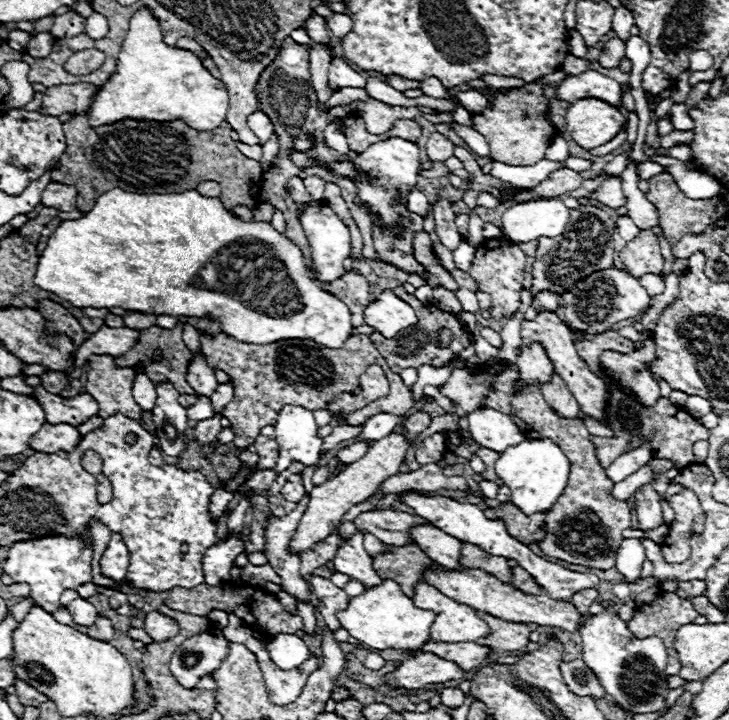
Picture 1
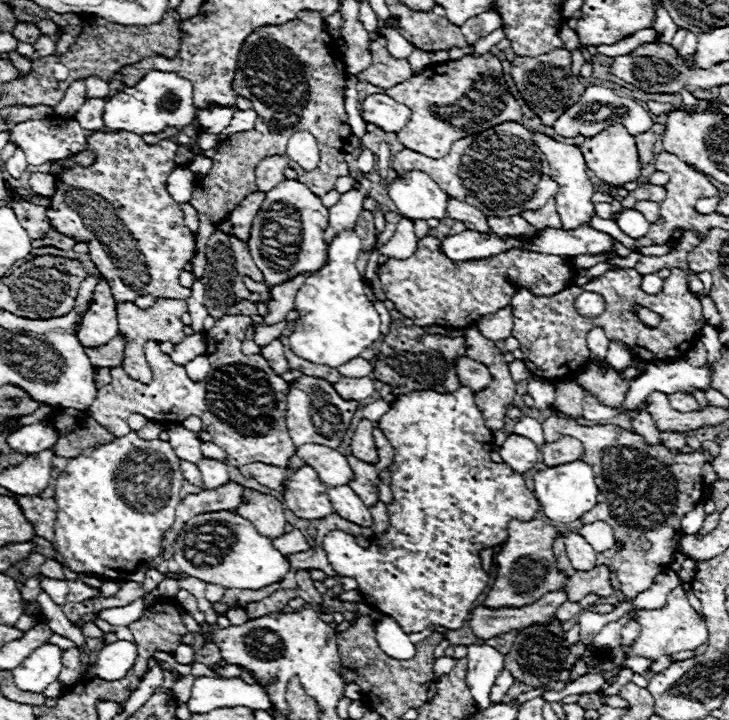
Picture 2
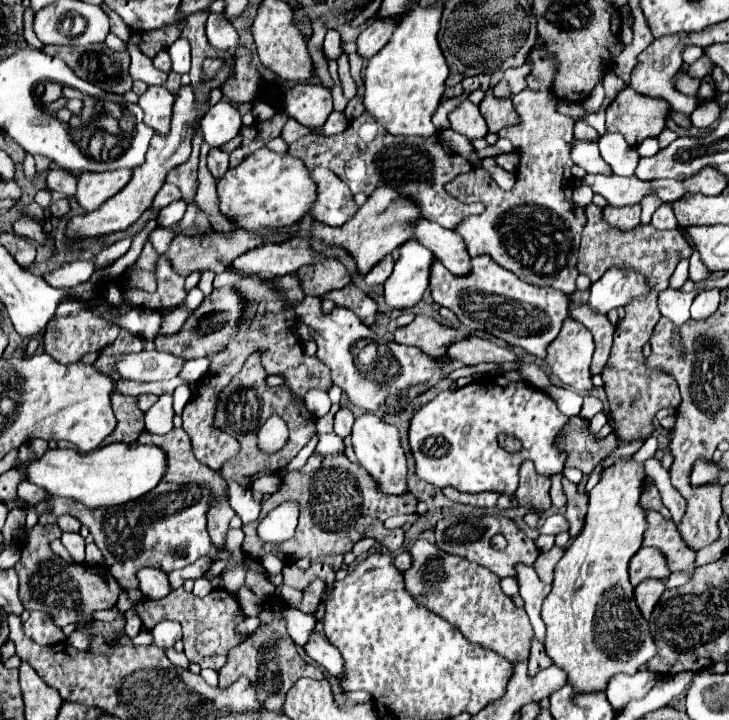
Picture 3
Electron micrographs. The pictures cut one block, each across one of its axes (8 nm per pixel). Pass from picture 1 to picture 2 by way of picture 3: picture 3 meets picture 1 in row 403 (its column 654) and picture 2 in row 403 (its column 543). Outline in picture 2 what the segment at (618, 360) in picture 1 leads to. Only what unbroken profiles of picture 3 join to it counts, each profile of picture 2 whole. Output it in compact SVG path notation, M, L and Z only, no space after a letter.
M594 358L588 360L588 366L580 370L580 374L574 378L586 392L598 396L604 404L620 406L624 392L628 390L628 382L620 380L622 372L616 372L614 368L608 368L606 372L598 370L594 364Z

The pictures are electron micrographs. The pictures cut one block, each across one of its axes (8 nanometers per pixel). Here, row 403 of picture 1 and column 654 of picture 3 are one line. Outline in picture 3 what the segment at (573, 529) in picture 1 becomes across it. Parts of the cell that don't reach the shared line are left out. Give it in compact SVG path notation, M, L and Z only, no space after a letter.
M648 510L648 528L644 534L644 546L656 546L664 552L670 570L694 572L694 552L680 538L678 528L672 520L664 520L658 512Z

